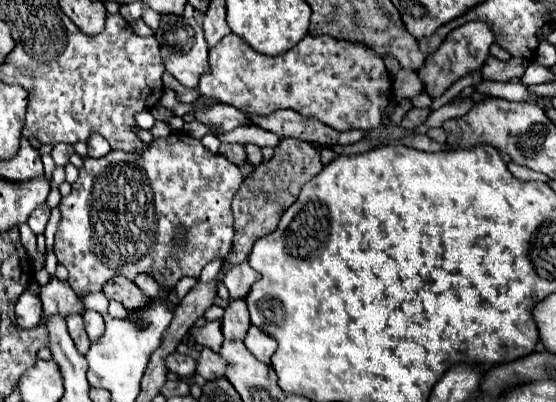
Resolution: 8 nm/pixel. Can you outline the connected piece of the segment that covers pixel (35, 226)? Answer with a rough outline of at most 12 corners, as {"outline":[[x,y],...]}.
{"outline":[[40,204],[28,218],[34,234],[42,234],[50,216],[48,204]]}

